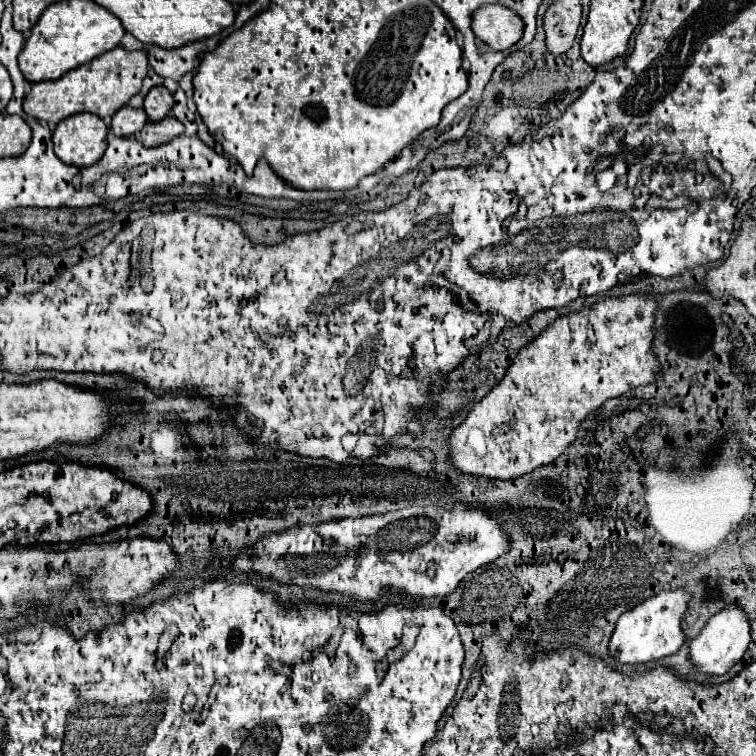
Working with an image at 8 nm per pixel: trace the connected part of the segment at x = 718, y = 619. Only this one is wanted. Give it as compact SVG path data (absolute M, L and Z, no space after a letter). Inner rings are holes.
M729 606L723 612L717 612L713 618L709 618L709 622L699 632L699 636L695 636L689 642L689 660L697 672L703 672L709 676L721 676L743 658L749 642L751 642L749 620L745 612L737 606Z

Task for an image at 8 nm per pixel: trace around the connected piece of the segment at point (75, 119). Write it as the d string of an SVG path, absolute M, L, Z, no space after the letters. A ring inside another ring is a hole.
M73 114L61 120L53 132L55 154L65 164L89 166L107 148L107 126L93 114Z

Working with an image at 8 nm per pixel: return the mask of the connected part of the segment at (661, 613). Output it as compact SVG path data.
M675 590L675 592L661 592L657 596L647 598L645 602L637 604L635 608L627 610L619 620L617 626L609 638L609 650L611 656L619 664L647 664L653 660L663 660L671 654L675 654L683 644L683 632L681 632L681 616L687 608L689 594Z

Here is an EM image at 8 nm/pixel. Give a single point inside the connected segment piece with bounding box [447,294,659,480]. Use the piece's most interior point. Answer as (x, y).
(526, 421)

